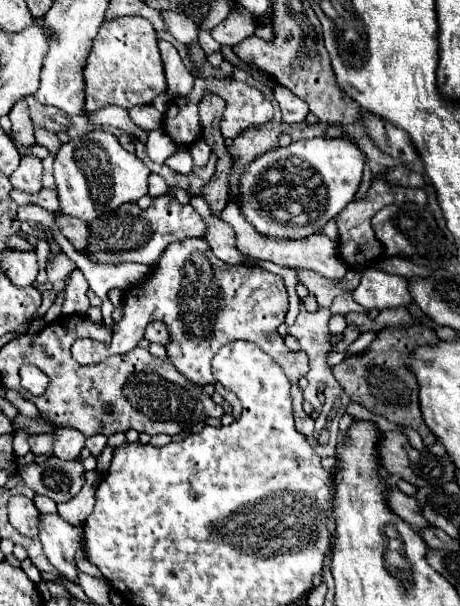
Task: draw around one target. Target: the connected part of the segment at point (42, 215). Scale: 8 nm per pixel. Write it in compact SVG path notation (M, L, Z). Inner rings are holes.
M26 204L20 208L20 222L28 222L28 224L40 224L44 230L48 228L50 232L58 232L58 224L54 224L54 212L48 212L40 206L34 204Z

